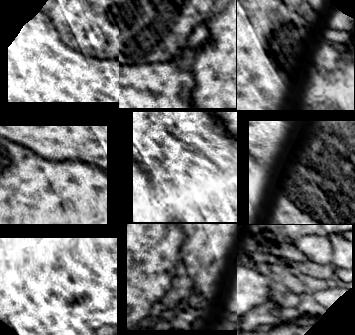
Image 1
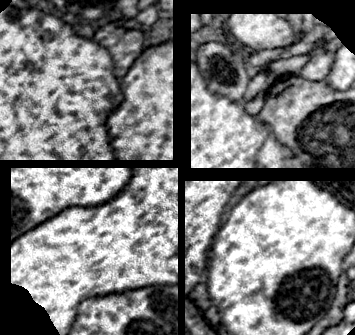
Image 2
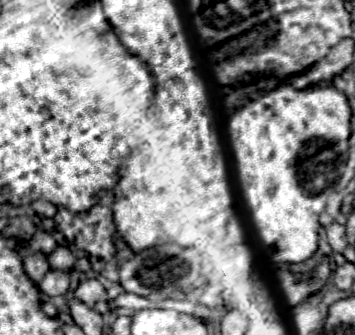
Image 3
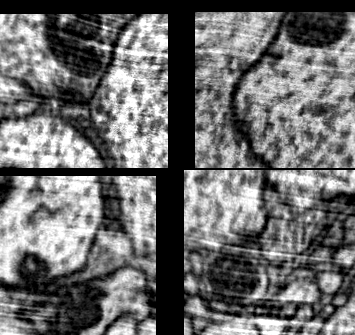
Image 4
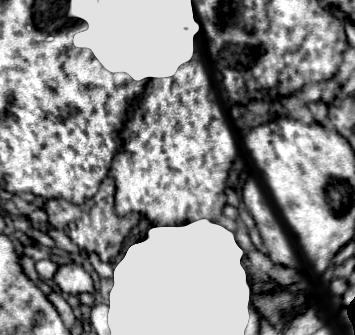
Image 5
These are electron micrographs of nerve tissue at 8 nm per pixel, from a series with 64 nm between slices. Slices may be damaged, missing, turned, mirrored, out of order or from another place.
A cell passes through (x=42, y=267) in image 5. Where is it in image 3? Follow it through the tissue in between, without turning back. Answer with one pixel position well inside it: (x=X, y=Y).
(x=56, y=283)

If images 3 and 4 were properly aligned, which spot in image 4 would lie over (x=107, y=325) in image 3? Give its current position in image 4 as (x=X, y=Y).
(x=281, y=326)

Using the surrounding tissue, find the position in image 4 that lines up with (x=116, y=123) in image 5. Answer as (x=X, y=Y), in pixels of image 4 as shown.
(x=263, y=130)

